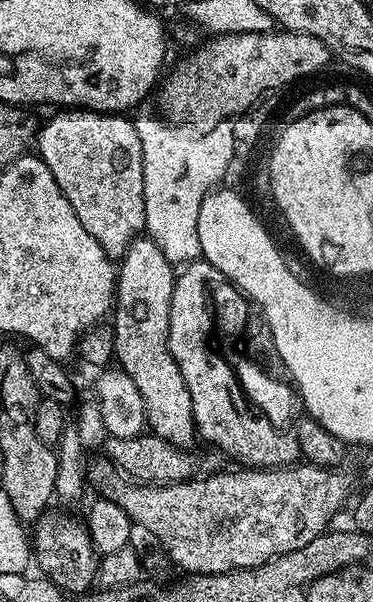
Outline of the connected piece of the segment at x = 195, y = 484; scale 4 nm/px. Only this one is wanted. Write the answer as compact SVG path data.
M99 455L95 462L88 464L85 469L85 477L91 485L96 489L100 498L112 501L131 516L132 522L136 526L139 525L143 529L148 529L157 540L163 544L163 549L167 552L168 557L175 565L180 565L187 575L196 573L228 573L234 569L252 569L261 563L265 563L269 559L273 559L277 555L285 555L289 551L297 551L297 547L305 547L305 543L313 543L313 539L317 539L323 533L328 532L331 520L339 513L339 508L348 501L352 496L351 493L351 477L343 470L343 467L324 467L321 465L313 465L310 463L296 463L286 467L277 469L253 469L250 467L236 468L236 473L217 473L213 477L205 477L200 479L192 479L189 481L178 481L172 485L149 485L146 483L136 483L134 480L128 479L120 470L115 468L113 462L107 460L106 456Z

